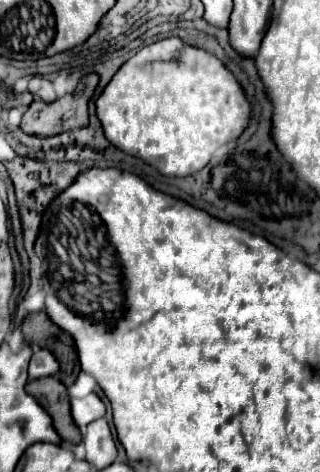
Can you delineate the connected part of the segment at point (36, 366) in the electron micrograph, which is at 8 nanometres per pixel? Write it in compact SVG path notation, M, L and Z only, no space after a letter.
M34 350L32 360L30 360L30 368L28 368L28 380L36 380L42 376L54 376L58 372L58 362L56 358L48 352L48 350Z

